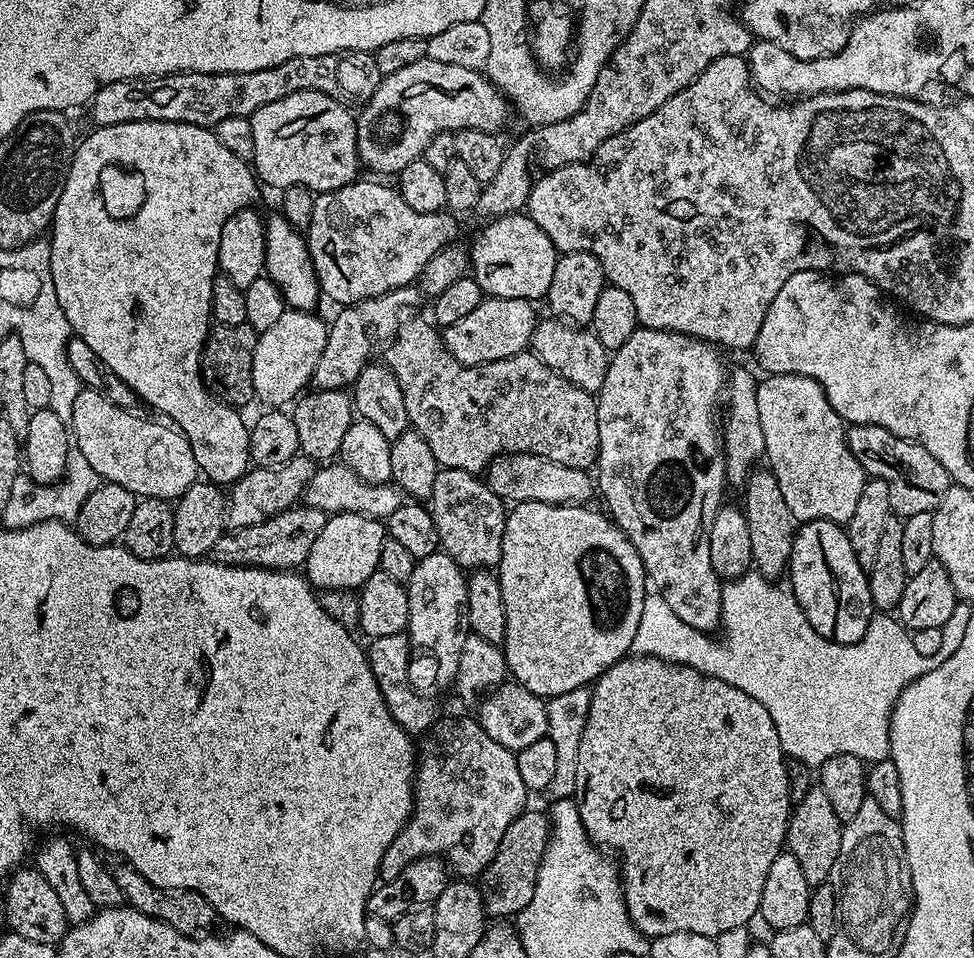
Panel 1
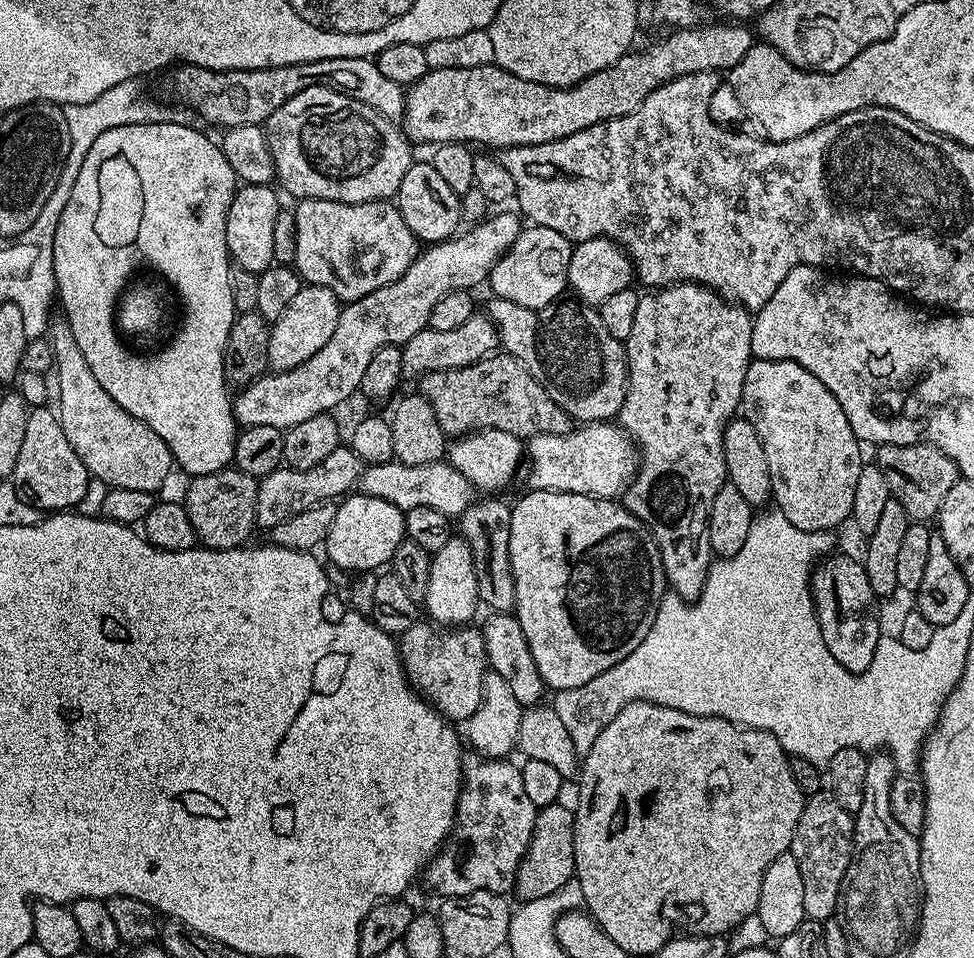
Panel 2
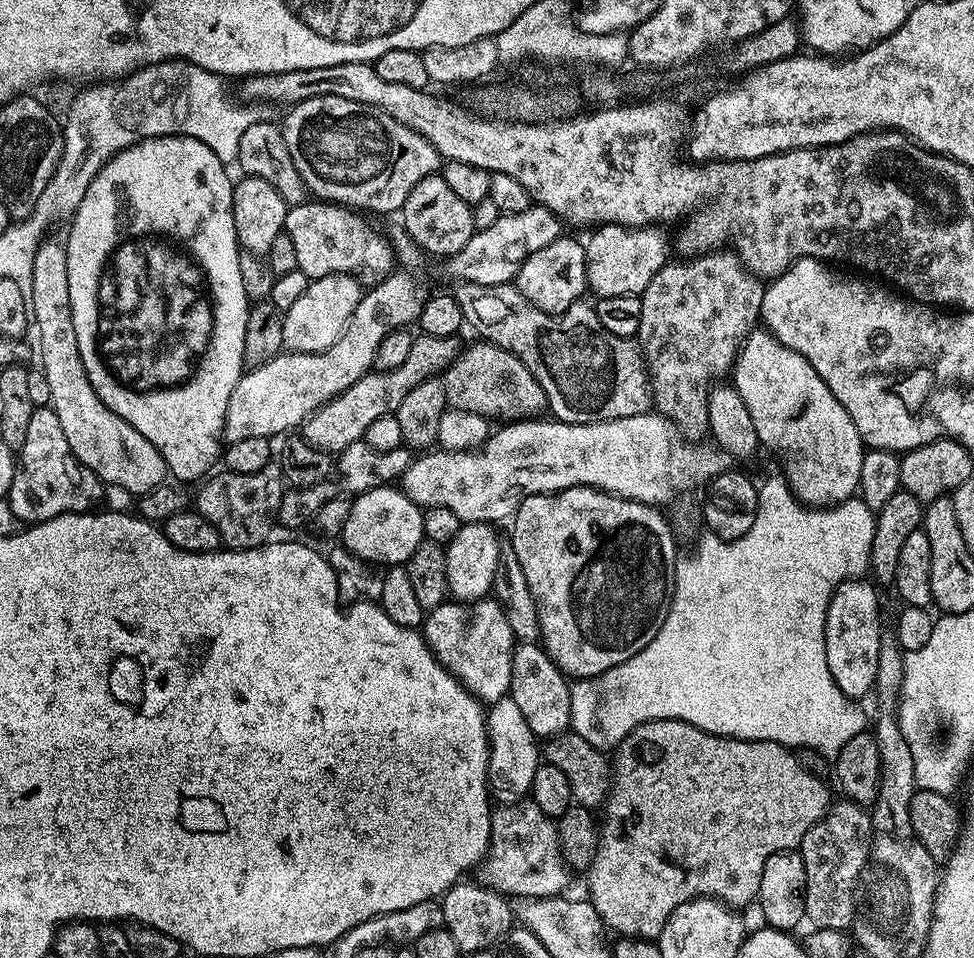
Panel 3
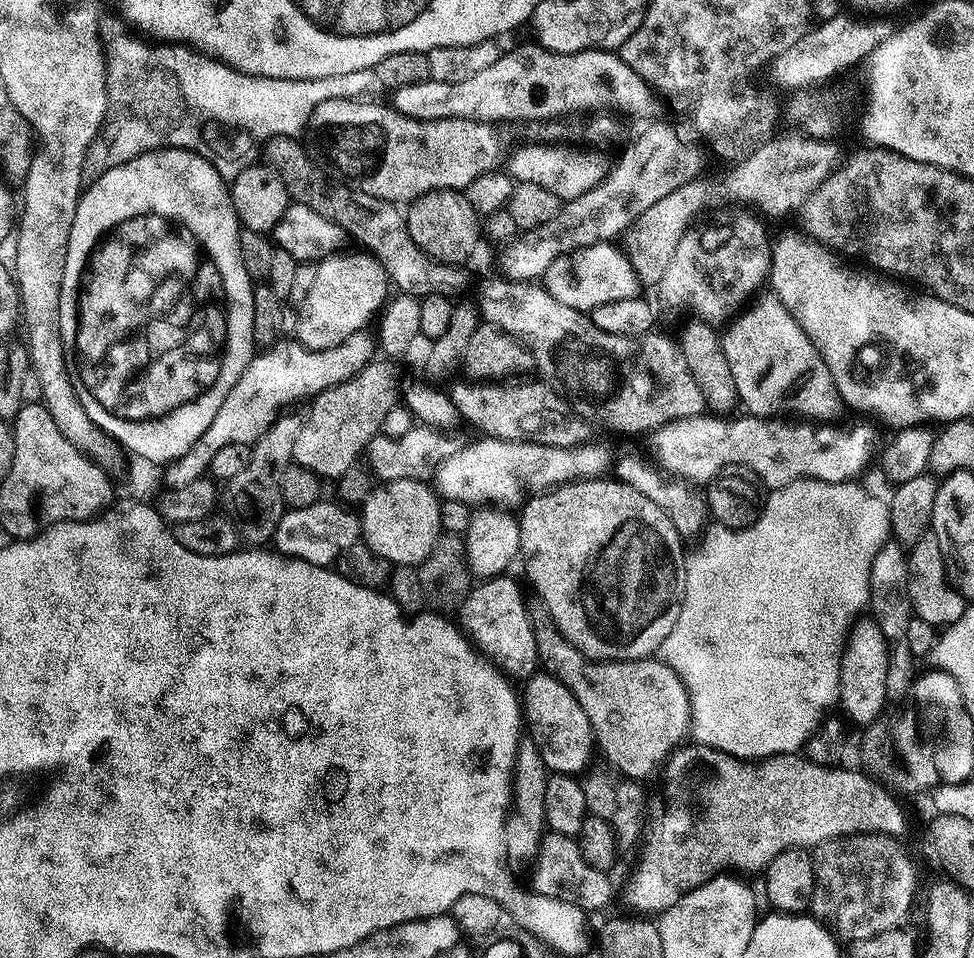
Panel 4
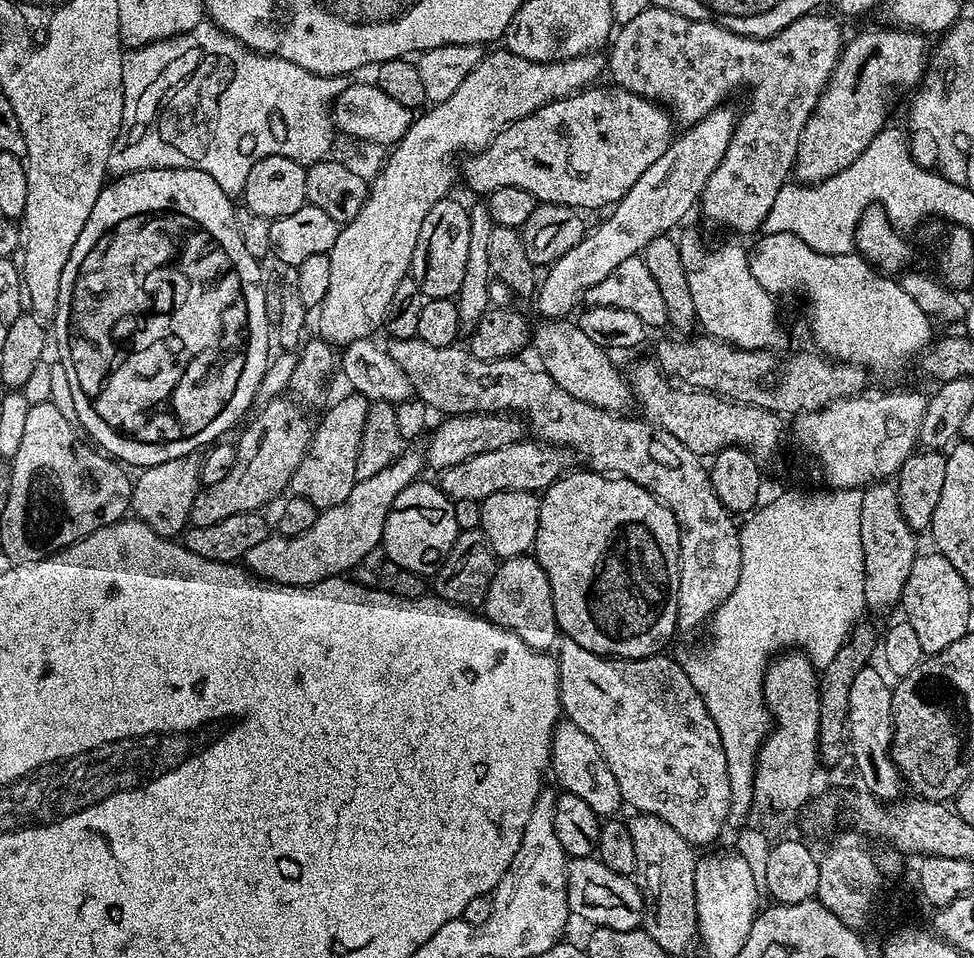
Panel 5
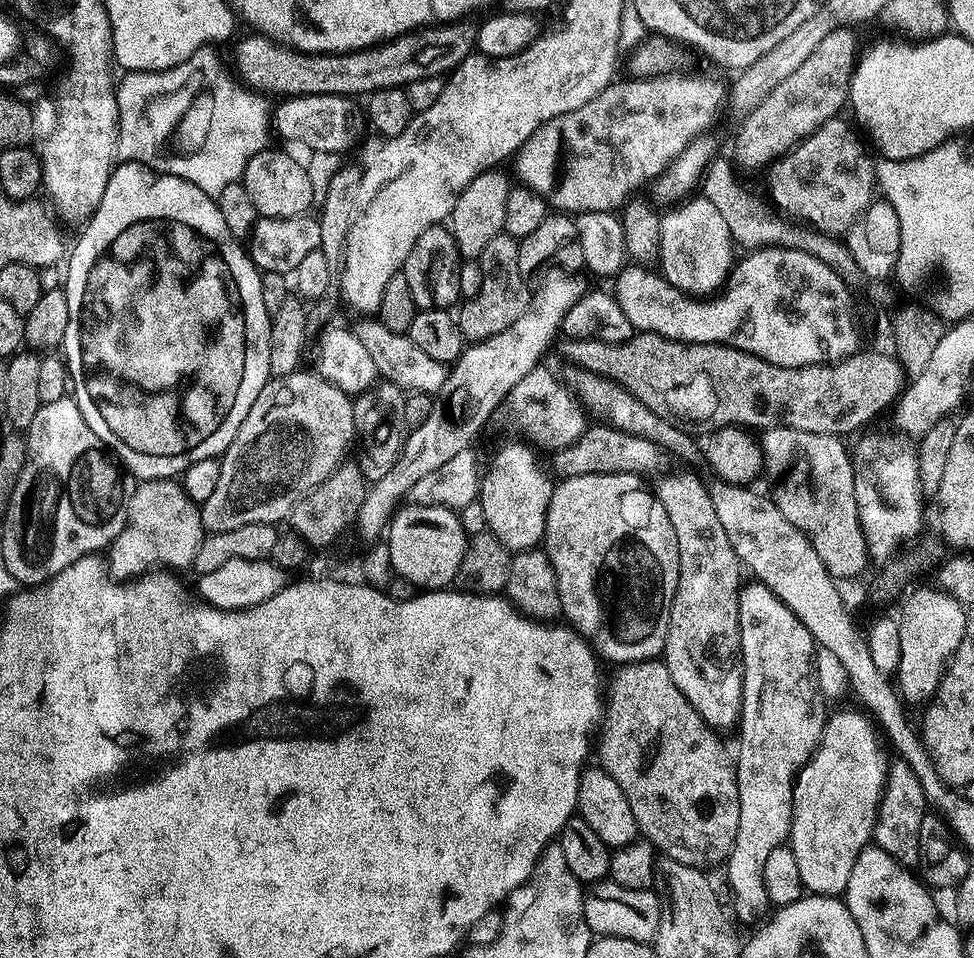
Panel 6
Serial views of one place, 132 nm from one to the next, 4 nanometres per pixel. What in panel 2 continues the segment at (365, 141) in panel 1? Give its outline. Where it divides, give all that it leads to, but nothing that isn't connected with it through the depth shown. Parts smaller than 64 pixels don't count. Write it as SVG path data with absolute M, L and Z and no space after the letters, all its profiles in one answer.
M707 24L701 28L681 28L673 31L664 42L642 52L626 53L606 69L590 74L580 84L571 88L551 88L538 82L524 81L508 73L496 63L486 66L470 66L470 70L429 70L406 92L406 103L402 117L402 131L409 141L417 145L428 144L485 144L485 149L503 150L530 146L542 142L554 142L570 134L578 134L595 124L624 117L633 113L656 88L668 83L675 76L698 72L728 72L746 56L756 42L755 33L744 24Z

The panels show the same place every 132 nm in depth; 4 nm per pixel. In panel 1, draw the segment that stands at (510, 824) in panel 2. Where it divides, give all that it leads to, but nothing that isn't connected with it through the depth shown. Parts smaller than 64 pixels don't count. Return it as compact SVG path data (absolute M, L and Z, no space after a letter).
M468 716L437 719L430 734L419 741L412 815L384 855L379 879L394 882L406 866L429 854L444 854L440 852L448 852L457 877L479 877L490 866L510 822L529 807L528 799L530 793L526 782L522 782L522 774L518 774L516 753L494 742L482 730L479 719L471 720Z

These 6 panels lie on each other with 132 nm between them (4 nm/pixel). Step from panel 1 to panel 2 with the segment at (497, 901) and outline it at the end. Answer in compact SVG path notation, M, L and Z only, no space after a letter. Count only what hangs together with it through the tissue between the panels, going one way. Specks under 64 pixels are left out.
M557 802L537 811L530 846L516 871L514 896L517 896L517 901L523 902L539 896L549 896L562 890L562 886L573 883L576 875L574 866L575 821L575 811L569 805L567 808L564 802Z

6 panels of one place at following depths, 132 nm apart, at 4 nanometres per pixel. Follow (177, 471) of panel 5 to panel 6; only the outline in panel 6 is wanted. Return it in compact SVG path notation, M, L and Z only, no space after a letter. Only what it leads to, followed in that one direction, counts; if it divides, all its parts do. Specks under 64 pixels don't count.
M175 479L146 480L135 485L137 488L130 492L128 504L128 523L122 534L112 541L106 552L106 563L109 572L115 579L123 582L131 578L145 575L155 566L169 566L171 569L188 568L196 557L196 551L202 537L205 535L204 524L200 521L200 510L197 504L184 492L183 483Z

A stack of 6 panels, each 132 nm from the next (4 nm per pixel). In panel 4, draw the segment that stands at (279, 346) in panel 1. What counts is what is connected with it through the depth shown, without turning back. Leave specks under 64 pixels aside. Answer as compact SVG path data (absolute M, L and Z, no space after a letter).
M367 250L348 251L330 255L316 264L314 287L306 294L306 302L299 305L295 335L308 348L326 350L346 342L350 334L365 331L389 299L388 272L379 256Z

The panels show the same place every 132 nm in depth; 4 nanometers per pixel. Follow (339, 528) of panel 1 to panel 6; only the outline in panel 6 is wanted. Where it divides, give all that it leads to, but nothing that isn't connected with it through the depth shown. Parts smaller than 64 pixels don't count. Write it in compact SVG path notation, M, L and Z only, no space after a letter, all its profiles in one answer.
M405 503L397 508L392 515L392 523L386 529L390 562L394 562L396 575L414 582L420 590L444 590L455 581L468 541L459 515L453 509L442 506Z

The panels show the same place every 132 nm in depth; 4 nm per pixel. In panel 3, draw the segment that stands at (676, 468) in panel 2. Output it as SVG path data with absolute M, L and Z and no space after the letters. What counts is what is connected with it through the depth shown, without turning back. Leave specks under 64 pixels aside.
M708 250L703 254L684 258L688 260L673 259L664 264L662 270L654 274L654 278L650 278L650 286L646 286L646 290L639 295L642 302L642 322L638 343L644 350L650 369L654 408L660 415L676 422L688 420L691 416L707 417L710 387L708 379L724 371L727 373L735 365L740 347L761 319L765 281L756 276L735 251L720 251Z

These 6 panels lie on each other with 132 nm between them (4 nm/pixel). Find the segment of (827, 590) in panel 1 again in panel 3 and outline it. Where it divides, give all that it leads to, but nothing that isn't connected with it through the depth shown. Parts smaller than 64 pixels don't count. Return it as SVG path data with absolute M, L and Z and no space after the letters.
M857 578L845 580L836 593L832 595L828 613L826 614L826 662L830 666L830 674L842 690L842 694L853 698L861 698L873 691L876 687L876 675L878 674L878 646L880 645L880 596L876 593L875 583L867 584L867 579Z

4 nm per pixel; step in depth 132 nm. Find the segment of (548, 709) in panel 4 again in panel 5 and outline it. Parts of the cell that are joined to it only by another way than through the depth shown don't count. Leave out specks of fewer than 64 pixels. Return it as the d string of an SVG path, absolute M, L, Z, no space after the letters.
M557 723L552 732L550 772L551 775L556 775L557 782L555 781L555 783L563 791L578 794L578 798L582 798L582 802L586 802L586 806L590 806L590 810L594 810L596 816L612 818L619 813L616 811L622 808L620 787L610 770L610 766L602 758L598 746L594 746L590 734L583 732L574 723Z

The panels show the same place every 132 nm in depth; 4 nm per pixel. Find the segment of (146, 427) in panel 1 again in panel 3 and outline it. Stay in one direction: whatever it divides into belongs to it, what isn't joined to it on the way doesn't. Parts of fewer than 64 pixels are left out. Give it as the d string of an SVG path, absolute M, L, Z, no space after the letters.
M44 238L37 246L32 267L30 316L34 328L40 331L38 364L46 374L46 382L50 382L50 407L58 414L62 434L66 434L66 442L70 442L70 450L78 462L85 464L105 485L113 484L133 498L144 496L165 483L169 471L162 454L158 454L155 446L146 442L130 422L106 407L99 392L90 386L84 356L78 354L78 334L74 334L70 278L66 278L66 250L61 241Z

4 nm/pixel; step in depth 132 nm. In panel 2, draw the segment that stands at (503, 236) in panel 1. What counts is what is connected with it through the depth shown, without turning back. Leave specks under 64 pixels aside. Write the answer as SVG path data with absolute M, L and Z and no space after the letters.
M528 226L518 234L516 241L498 258L486 281L492 287L491 295L497 300L509 300L527 308L546 308L561 299L568 288L568 267L574 247L558 230L546 226Z

